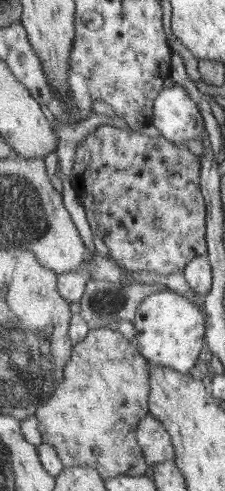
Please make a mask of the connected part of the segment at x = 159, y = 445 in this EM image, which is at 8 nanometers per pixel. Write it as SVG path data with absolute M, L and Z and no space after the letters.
M149 414L140 422L137 439L147 462L152 466L158 463L176 460L175 445L168 429L160 419Z

